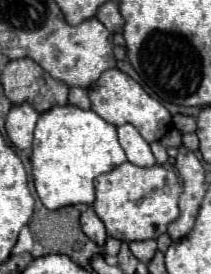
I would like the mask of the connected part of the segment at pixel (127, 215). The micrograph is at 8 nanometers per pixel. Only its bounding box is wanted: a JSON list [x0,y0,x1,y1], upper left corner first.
[93,162,181,240]

